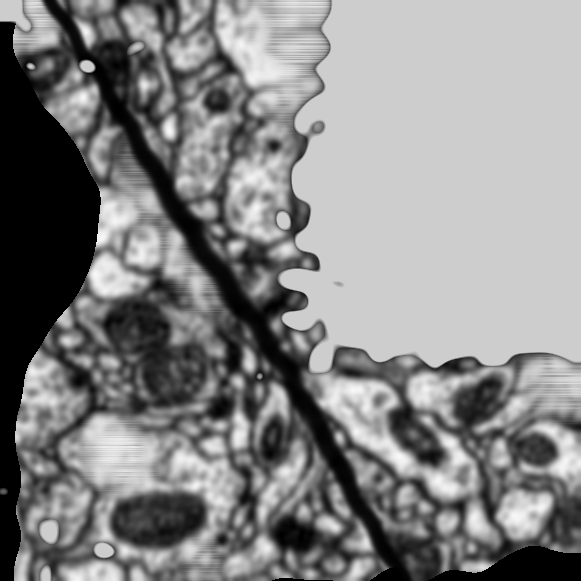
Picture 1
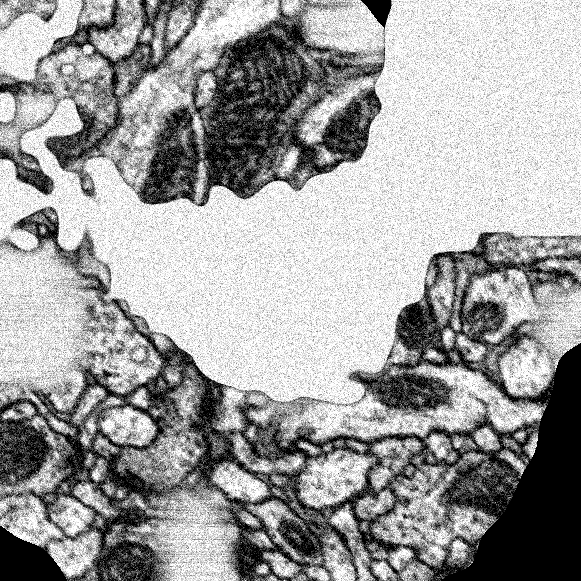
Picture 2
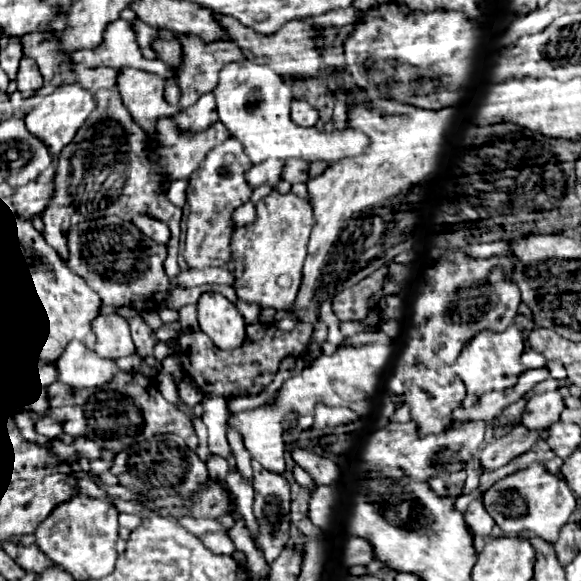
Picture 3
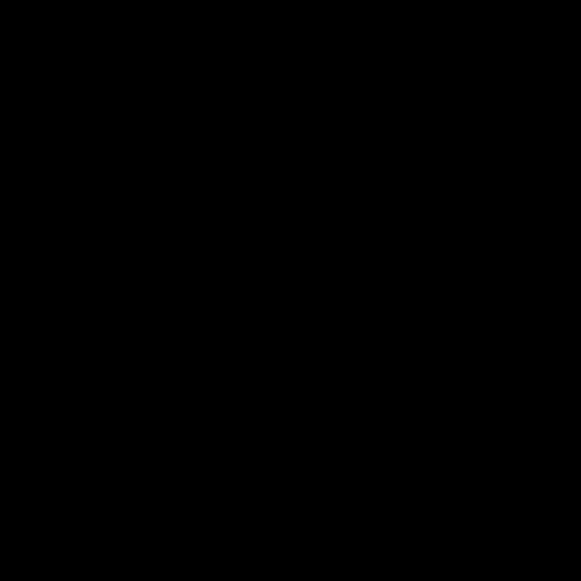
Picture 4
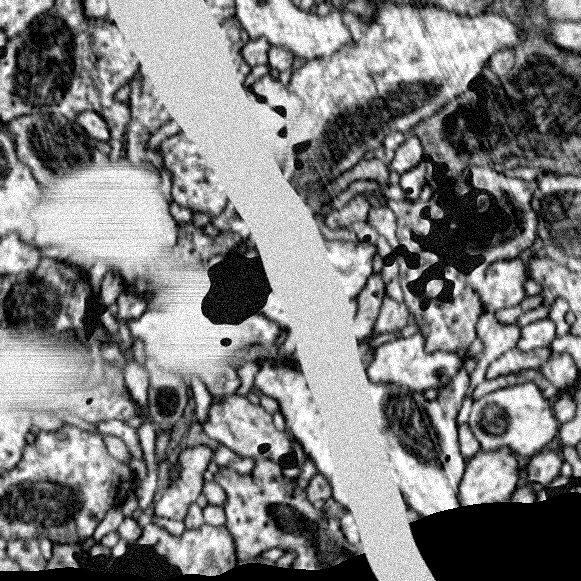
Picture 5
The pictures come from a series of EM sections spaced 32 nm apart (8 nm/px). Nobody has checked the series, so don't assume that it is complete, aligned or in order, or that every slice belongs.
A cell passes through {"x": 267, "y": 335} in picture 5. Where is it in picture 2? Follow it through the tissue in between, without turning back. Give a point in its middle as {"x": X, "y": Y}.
{"x": 262, "y": 418}

